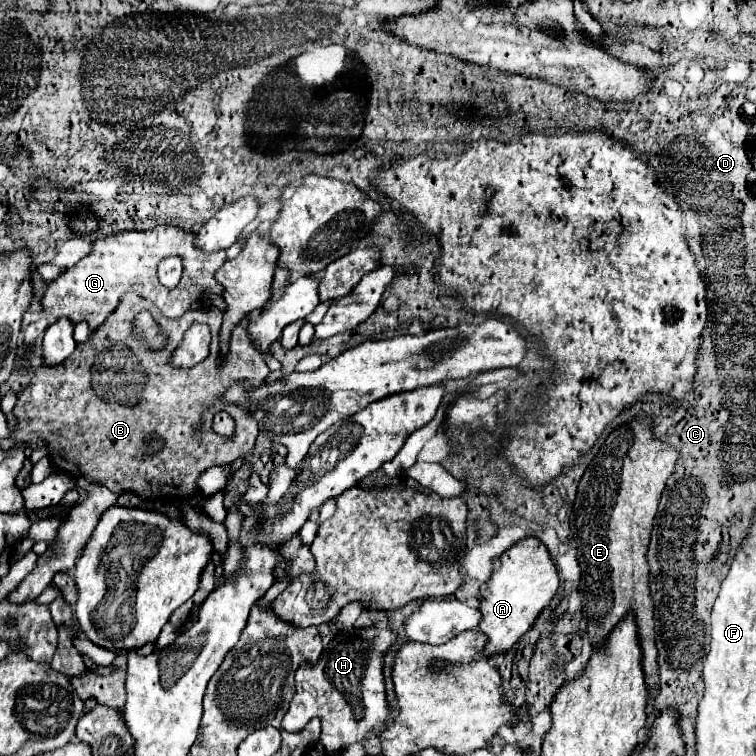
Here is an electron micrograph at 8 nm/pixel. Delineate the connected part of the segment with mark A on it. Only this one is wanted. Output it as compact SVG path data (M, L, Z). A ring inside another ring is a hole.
M525 537L499 557L499 567L493 569L485 585L487 591L481 595L479 603L479 631L487 637L483 655L491 657L509 651L521 639L521 635L525 635L533 627L541 609L547 607L555 597L559 577L547 547L537 537Z

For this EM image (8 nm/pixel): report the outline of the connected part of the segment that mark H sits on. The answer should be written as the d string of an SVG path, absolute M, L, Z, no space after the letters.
M355 629L351 633L337 633L329 647L321 653L319 663L301 665L295 673L297 691L283 717L281 727L289 733L301 731L309 719L319 717L323 731L321 743L327 753L339 753L339 749L359 743L371 729L385 725L389 717L389 705L383 685L383 653L395 643L391 629Z

